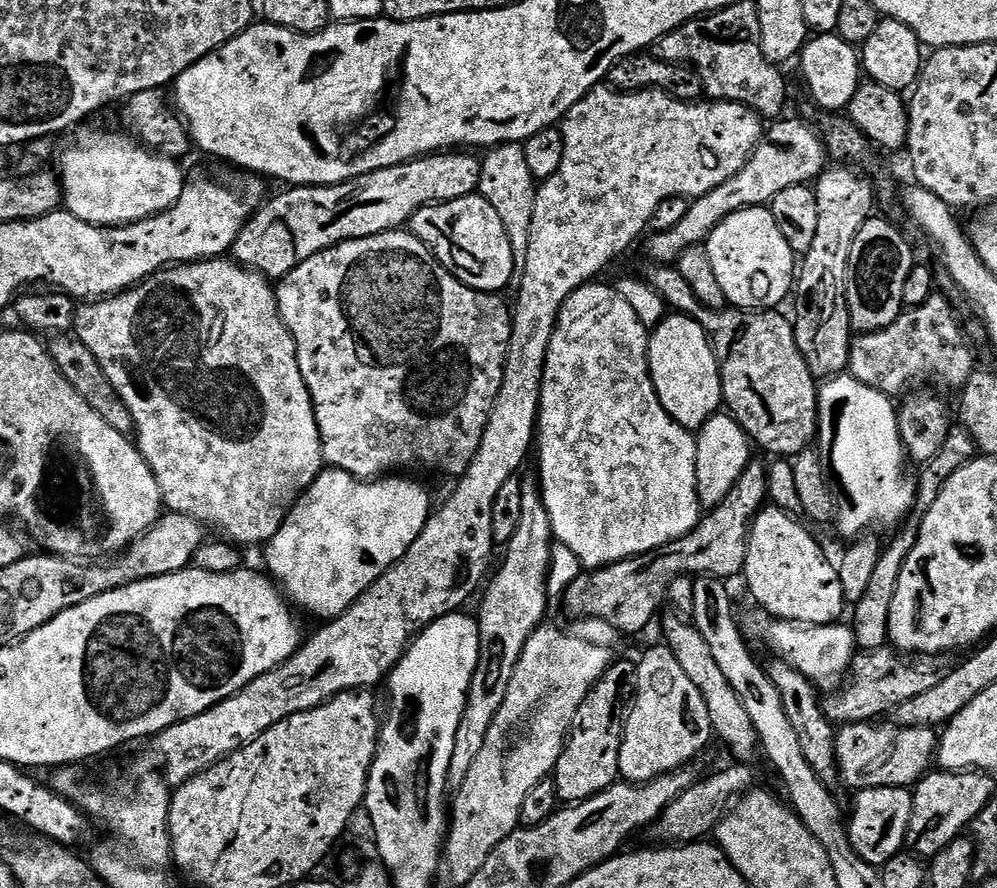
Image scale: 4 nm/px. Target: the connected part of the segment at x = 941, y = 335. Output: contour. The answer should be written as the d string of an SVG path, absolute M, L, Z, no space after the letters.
M933 294L929 300L922 302L918 307L908 308L901 312L894 322L890 322L890 326L877 332L859 333L850 346L847 371L858 382L896 398L916 386L911 386L911 384L916 384L919 380L933 380L934 383L941 384L944 388L959 390L968 381L970 374L977 371L977 368L976 352L972 349L963 326L960 325L959 314L952 309L952 304L946 297Z

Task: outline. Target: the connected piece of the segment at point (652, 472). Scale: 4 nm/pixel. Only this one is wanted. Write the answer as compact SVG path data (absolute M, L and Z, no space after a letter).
M596 282L591 287L579 288L566 305L562 316L562 336L564 332L564 368L549 366L544 370L544 388L540 392L540 419L536 426L534 441L535 455L540 455L540 472L538 483L540 493L546 506L546 514L550 514L550 526L553 537L559 543L565 544L580 559L585 569L601 569L611 564L620 563L624 559L632 559L638 555L655 552L660 547L672 543L684 535L690 534L700 524L702 509L698 490L696 489L696 436L687 428L683 428L662 406L658 394L654 390L652 375L648 369L648 337L649 329L642 322L638 322L638 314L630 310L626 298L620 296L619 291L607 288Z

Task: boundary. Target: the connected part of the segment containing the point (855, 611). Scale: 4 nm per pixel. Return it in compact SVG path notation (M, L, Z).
M953 426L949 428L945 440L942 441L938 454L934 454L934 458L930 458L925 464L919 465L920 476L915 477L916 503L913 504L910 515L903 521L902 527L895 533L897 536L889 544L887 541L886 547L881 551L878 567L875 568L870 578L866 594L862 594L862 598L858 598L858 602L851 609L850 627L856 639L857 649L873 652L874 649L883 648L889 643L890 602L894 602L894 593L898 591L898 578L902 574L902 566L906 566L906 558L916 545L916 539L920 533L920 522L934 506L934 498L942 494L942 486L946 486L946 482L950 482L950 478L954 478L954 474L958 474L962 466L977 459L977 456L978 449L974 438L970 438L970 434L962 426Z

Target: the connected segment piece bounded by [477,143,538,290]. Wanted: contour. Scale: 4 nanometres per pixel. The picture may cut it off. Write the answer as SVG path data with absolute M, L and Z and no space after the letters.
M518 143L499 144L485 153L481 159L479 186L477 193L486 198L498 212L502 224L506 226L510 238L511 254L514 256L514 272L509 287L519 288L521 276L525 273L527 251L529 250L529 230L533 222L534 202L538 186L527 167L525 150Z

